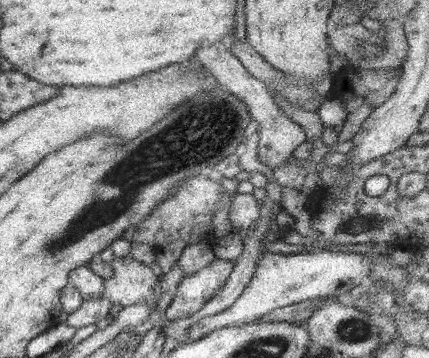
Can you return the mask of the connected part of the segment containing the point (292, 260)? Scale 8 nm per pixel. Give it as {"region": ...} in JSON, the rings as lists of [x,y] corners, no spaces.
{"region":[[[315,250],[308,253],[277,253],[266,251],[261,255],[253,279],[247,289],[236,299],[236,302],[216,316],[202,318],[193,322],[188,328],[190,341],[198,341],[202,337],[223,327],[242,325],[259,321],[262,316],[270,314],[277,308],[284,308],[299,302],[338,297],[346,294],[351,288],[358,286],[371,273],[371,258],[376,254],[374,250],[364,255],[343,251]]]}

